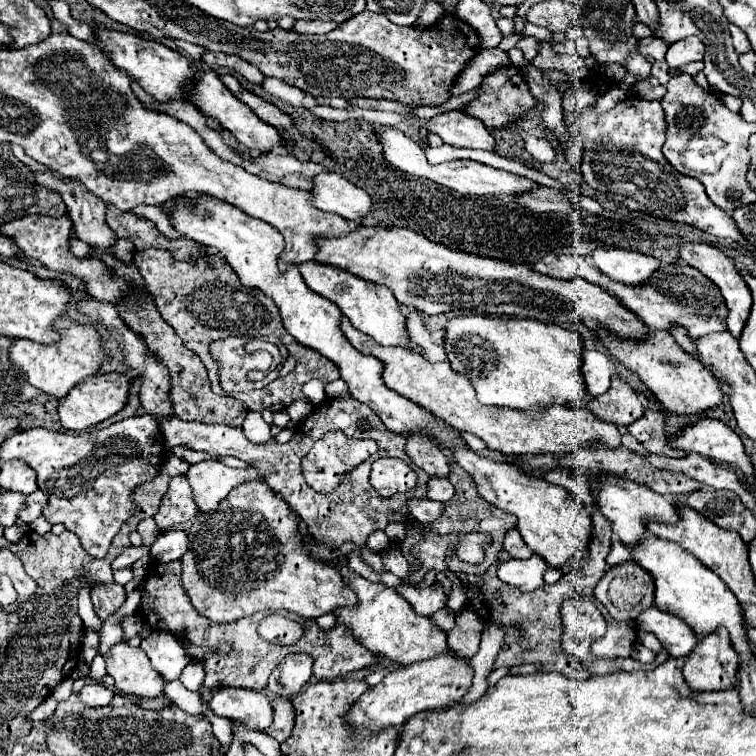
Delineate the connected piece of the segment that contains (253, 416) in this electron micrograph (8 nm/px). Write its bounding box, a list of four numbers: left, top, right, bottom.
[242,412,270,442]

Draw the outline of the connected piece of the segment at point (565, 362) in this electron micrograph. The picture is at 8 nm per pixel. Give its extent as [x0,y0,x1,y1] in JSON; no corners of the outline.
[446,316,590,410]

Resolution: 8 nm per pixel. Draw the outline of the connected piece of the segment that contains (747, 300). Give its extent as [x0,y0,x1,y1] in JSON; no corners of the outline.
[680,244,752,340]

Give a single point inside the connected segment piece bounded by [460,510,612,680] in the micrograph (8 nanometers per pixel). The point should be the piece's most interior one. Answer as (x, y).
(534, 629)

